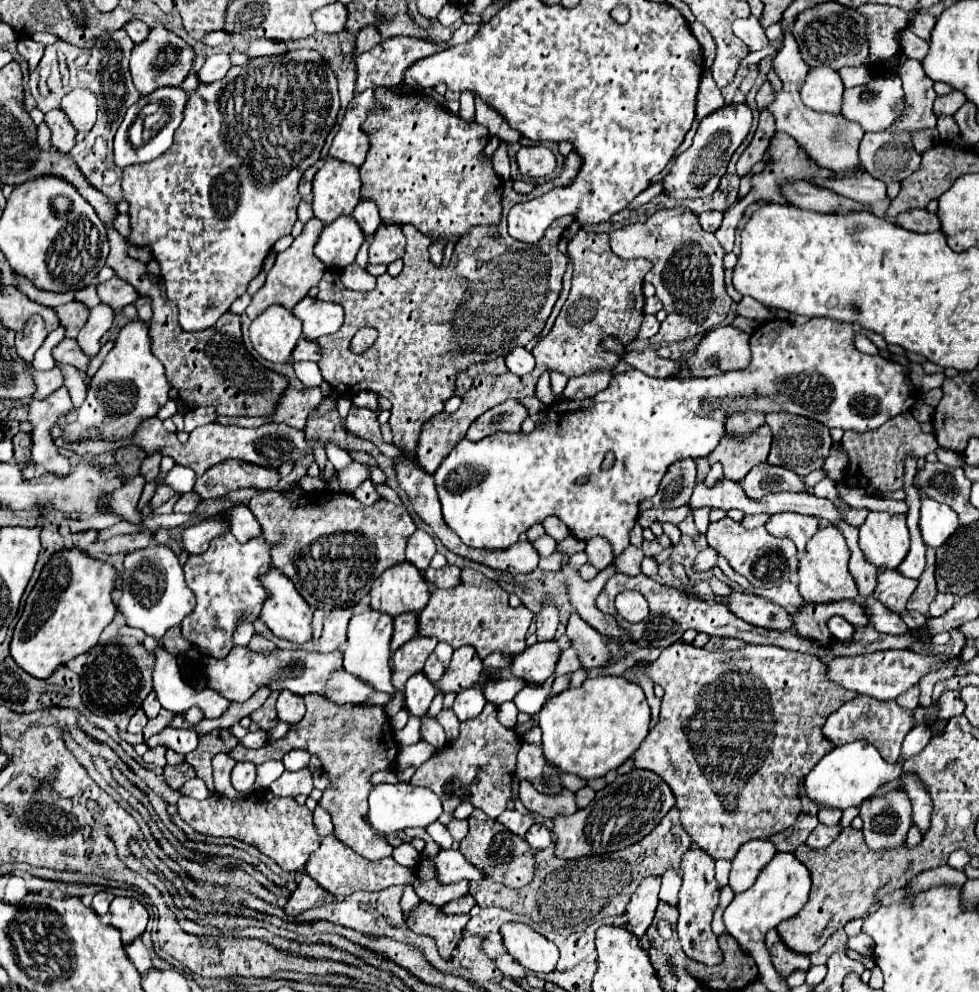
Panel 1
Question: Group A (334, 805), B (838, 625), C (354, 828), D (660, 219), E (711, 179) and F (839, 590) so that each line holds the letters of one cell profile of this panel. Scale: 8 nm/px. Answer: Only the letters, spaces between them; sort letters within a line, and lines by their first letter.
A C
B
D
E
F

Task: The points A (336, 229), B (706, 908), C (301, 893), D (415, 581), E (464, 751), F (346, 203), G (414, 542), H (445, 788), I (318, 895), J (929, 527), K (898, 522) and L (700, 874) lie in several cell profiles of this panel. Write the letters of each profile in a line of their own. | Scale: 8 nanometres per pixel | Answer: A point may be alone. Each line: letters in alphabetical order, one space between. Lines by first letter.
A
B L
C I
D
E H
F
G
J
K

